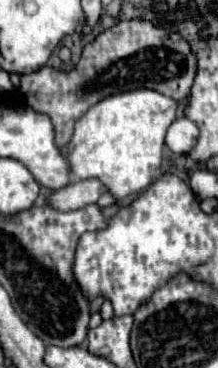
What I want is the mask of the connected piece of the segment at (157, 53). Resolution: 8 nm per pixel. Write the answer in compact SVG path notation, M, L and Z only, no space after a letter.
M132 19L120 21L86 45L80 63L72 71L42 67L36 73L22 75L18 91L30 109L50 117L56 131L56 145L62 149L72 139L74 123L100 99L120 91L146 87L180 101L190 95L196 69L198 59L180 33L170 33L142 19Z

